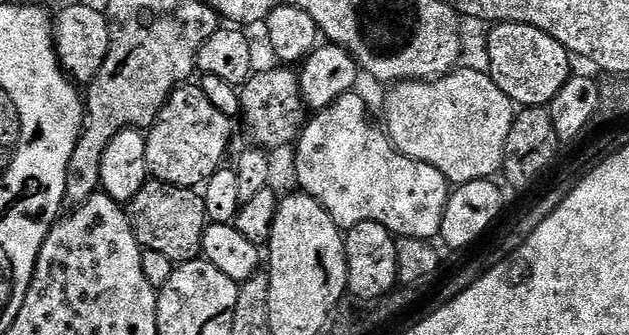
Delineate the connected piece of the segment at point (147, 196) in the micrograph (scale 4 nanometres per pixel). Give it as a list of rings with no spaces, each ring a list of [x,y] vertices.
[[[146,180],[143,189],[127,205],[127,214],[133,235],[144,250],[149,249],[157,251],[157,253],[163,253],[167,259],[177,265],[192,261],[202,254],[202,237],[207,226],[207,218],[203,195],[198,190],[171,186],[160,180]]]

